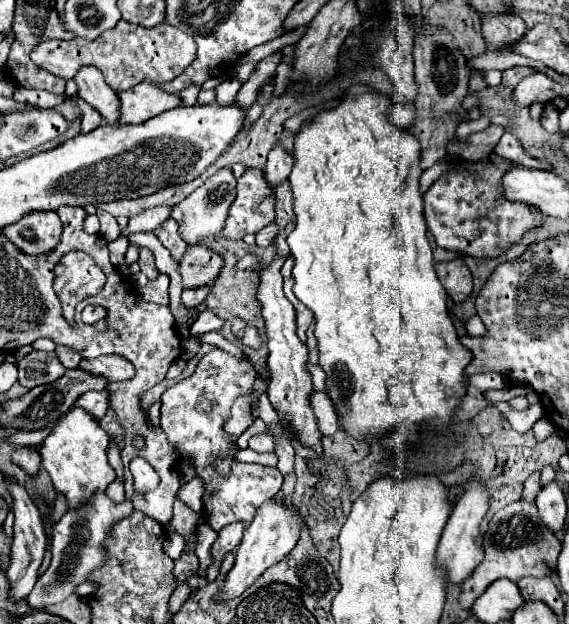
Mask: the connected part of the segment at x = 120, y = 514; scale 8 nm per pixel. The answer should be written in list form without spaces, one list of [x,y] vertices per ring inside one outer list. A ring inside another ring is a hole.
[[[105,492],[93,494],[89,500],[89,506],[69,510],[53,528],[53,540],[51,540],[51,552],[53,560],[47,572],[39,578],[35,584],[33,592],[29,594],[29,604],[31,608],[41,608],[47,604],[59,604],[67,596],[71,596],[73,588],[81,582],[87,580],[87,576],[105,564],[105,550],[101,548],[103,540],[107,538],[109,530],[113,528],[115,520],[121,520],[133,512],[133,504],[130,500],[125,499],[121,504],[115,504],[113,500],[107,498]]]

